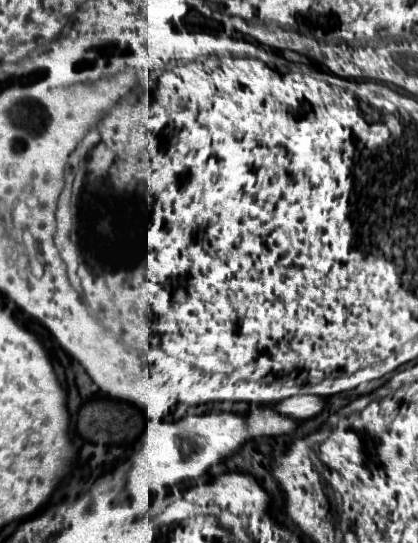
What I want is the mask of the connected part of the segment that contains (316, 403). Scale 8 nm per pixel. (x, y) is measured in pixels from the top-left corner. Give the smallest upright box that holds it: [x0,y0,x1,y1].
[272,396,328,418]

